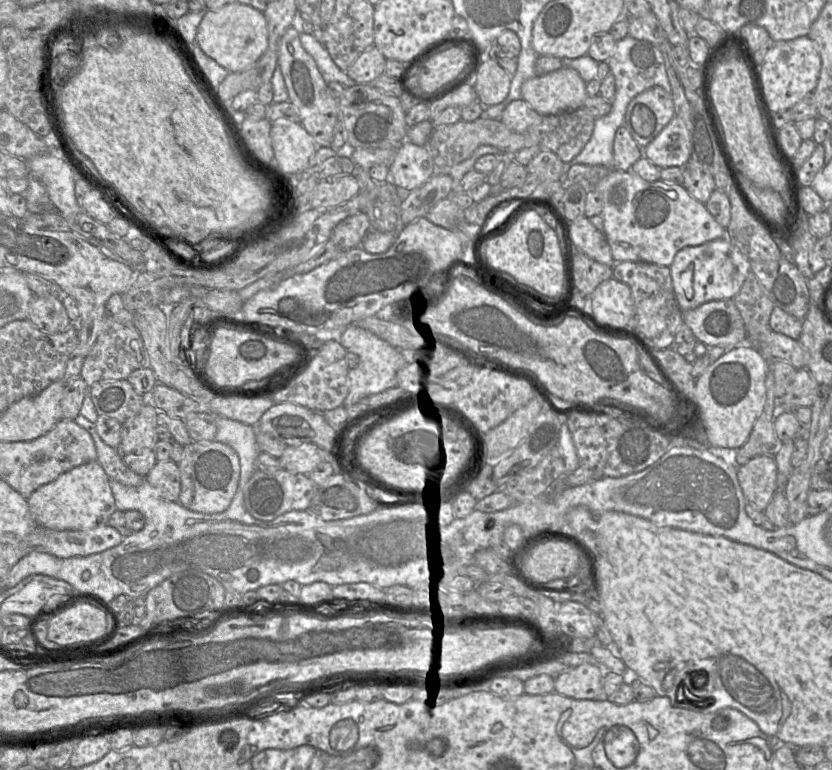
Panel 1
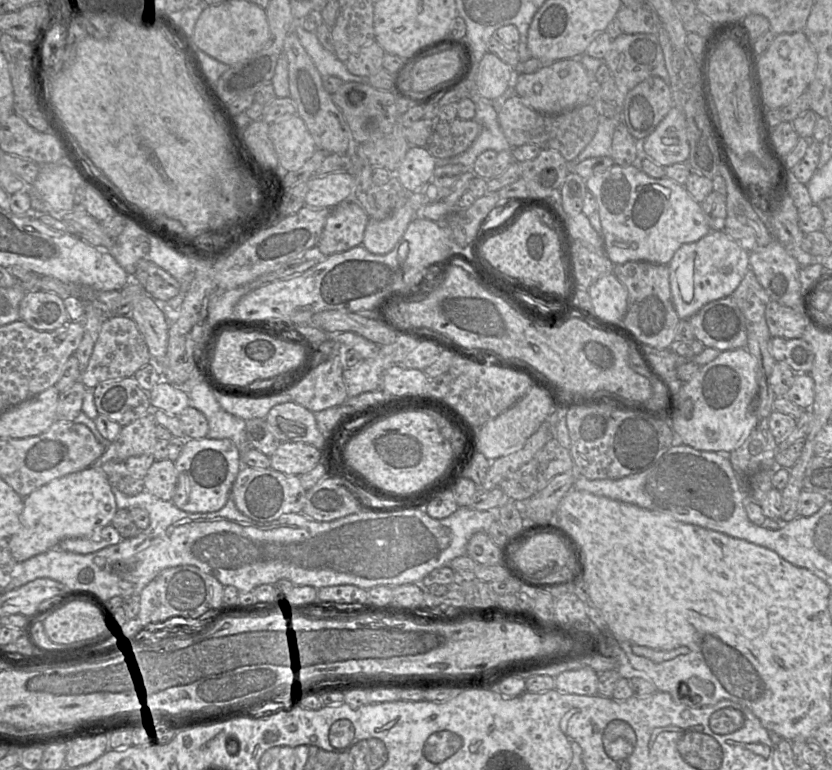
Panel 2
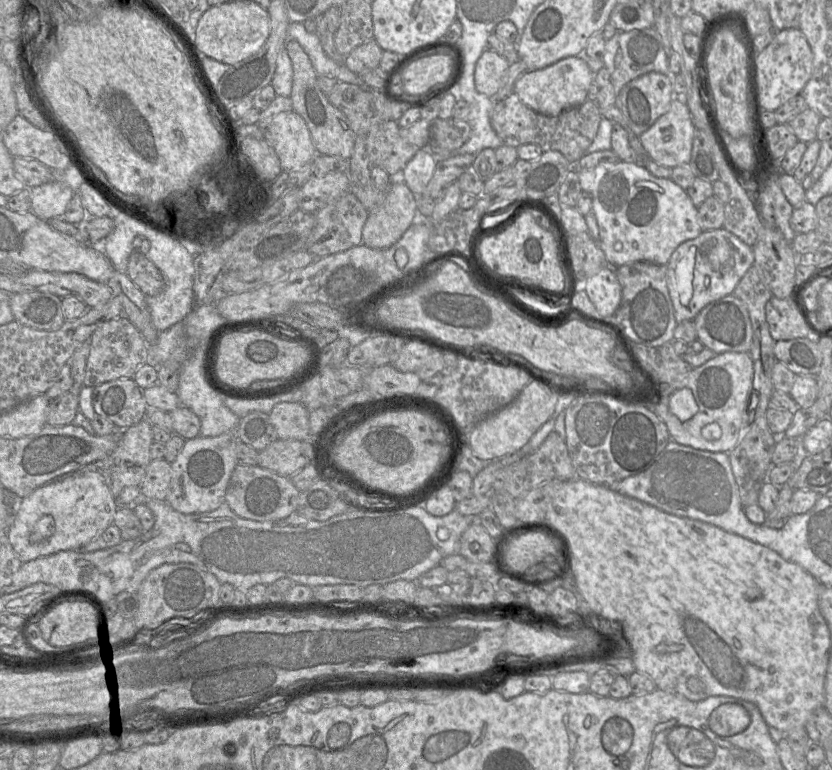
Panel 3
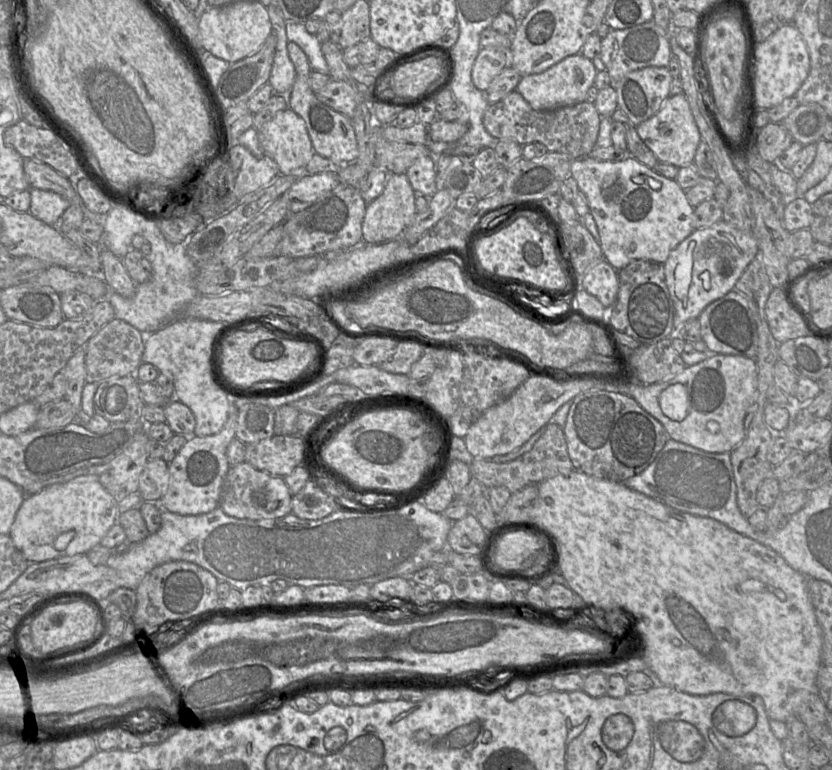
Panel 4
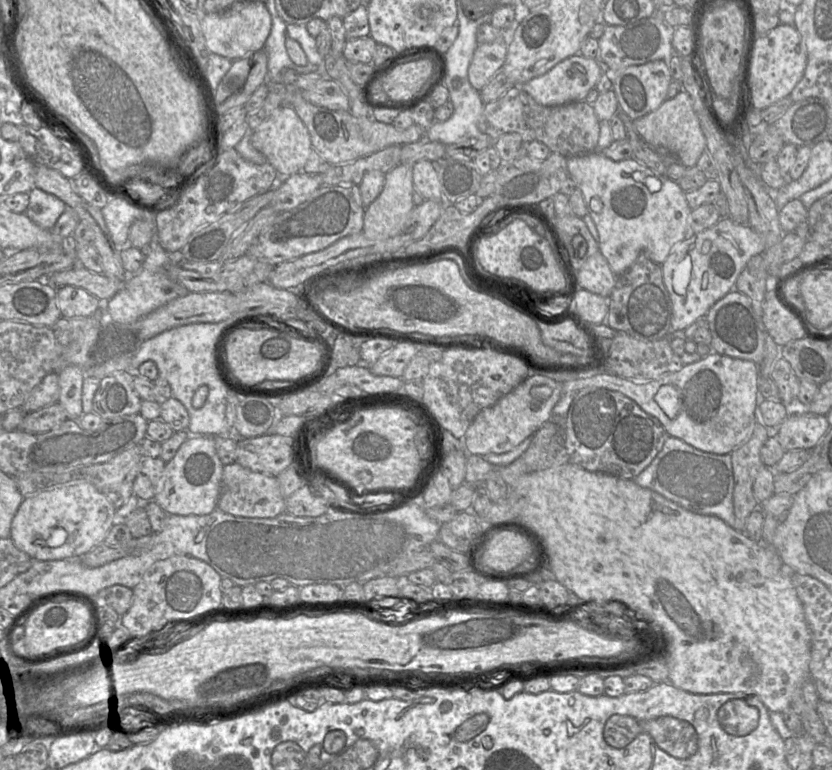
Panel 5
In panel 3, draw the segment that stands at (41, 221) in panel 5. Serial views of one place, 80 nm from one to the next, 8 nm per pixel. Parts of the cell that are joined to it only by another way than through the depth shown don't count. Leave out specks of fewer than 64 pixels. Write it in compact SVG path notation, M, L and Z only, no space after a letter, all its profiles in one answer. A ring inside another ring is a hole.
M60 179L30 188L31 211L42 220L62 217L74 191Z

